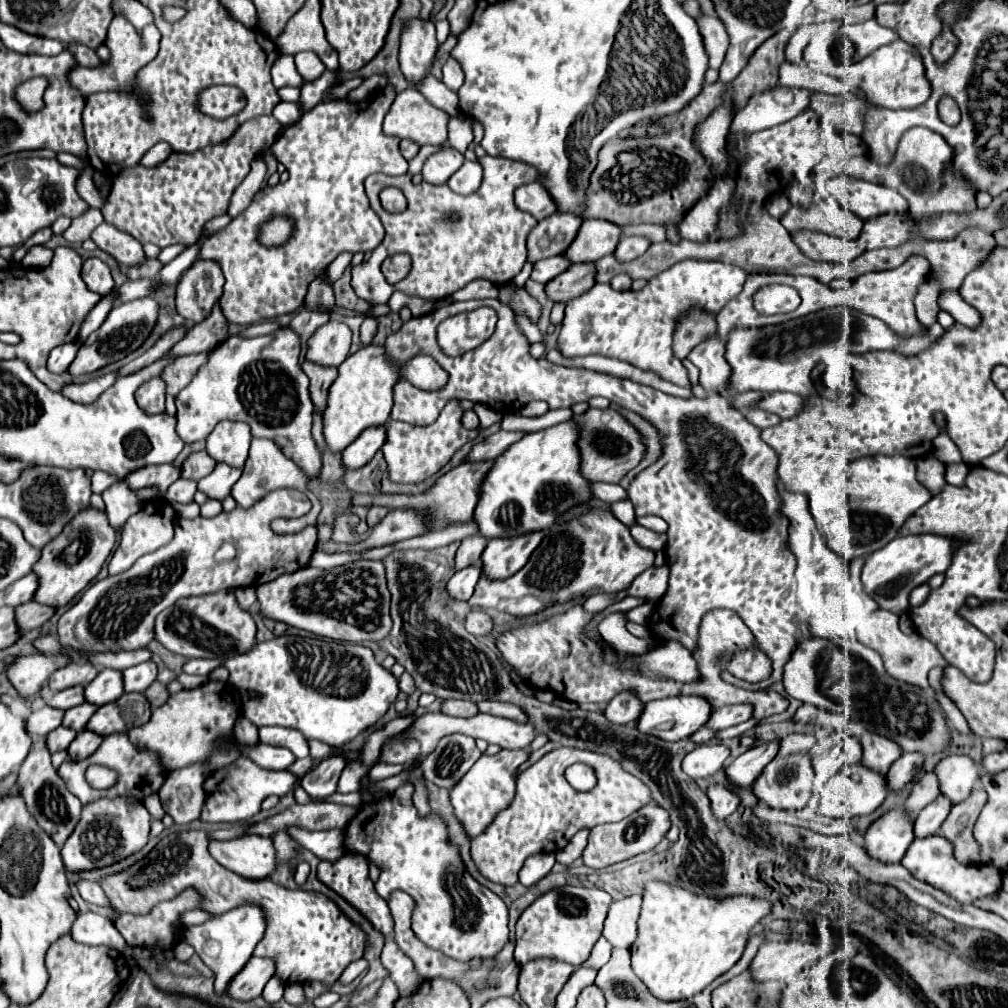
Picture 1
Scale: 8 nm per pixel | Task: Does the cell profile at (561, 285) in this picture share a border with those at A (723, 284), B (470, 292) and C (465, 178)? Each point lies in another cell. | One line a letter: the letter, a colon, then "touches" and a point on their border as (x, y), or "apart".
A: touches (581, 294)
B: apart
C: apart

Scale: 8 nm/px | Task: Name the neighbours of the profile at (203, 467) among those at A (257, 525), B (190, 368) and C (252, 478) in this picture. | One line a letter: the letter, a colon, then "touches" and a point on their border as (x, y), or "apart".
A: apart
B: apart
C: apart

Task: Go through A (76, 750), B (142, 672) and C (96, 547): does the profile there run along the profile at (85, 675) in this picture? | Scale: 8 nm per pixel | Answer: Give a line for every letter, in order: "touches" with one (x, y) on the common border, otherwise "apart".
A: apart
B: apart
C: apart

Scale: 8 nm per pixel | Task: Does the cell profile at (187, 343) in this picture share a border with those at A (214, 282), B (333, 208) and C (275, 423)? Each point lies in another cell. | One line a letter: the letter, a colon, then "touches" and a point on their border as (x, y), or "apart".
A: touches (207, 316)
B: touches (223, 314)
C: touches (218, 344)

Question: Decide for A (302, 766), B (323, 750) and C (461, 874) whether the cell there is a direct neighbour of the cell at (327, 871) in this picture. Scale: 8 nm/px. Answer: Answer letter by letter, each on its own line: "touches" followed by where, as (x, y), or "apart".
A: apart
B: apart
C: touches (359, 854)

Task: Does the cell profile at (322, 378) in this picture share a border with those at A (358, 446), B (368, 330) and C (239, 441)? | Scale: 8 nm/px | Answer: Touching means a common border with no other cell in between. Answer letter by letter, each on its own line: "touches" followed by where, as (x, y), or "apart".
A: apart
B: apart
C: apart

